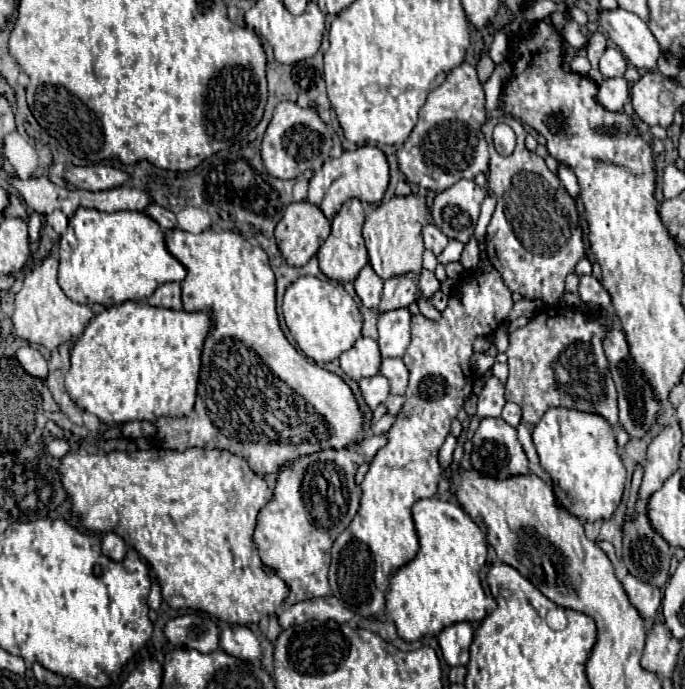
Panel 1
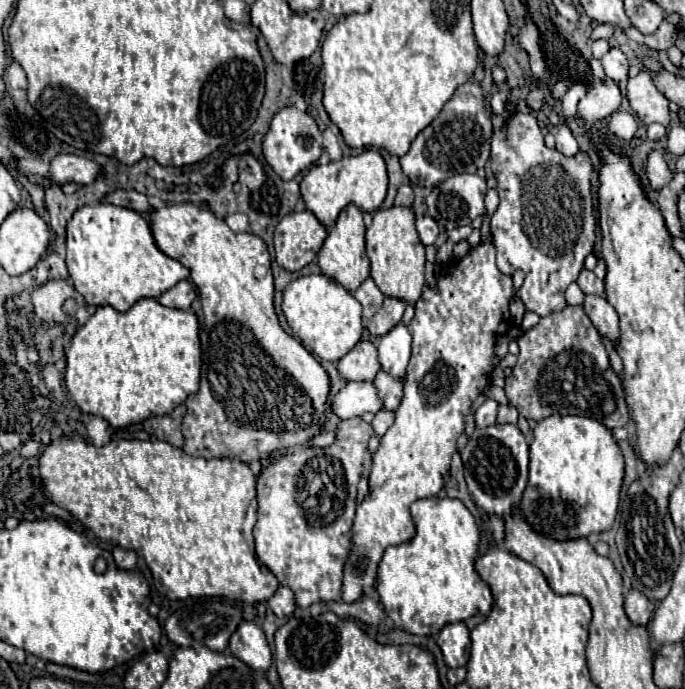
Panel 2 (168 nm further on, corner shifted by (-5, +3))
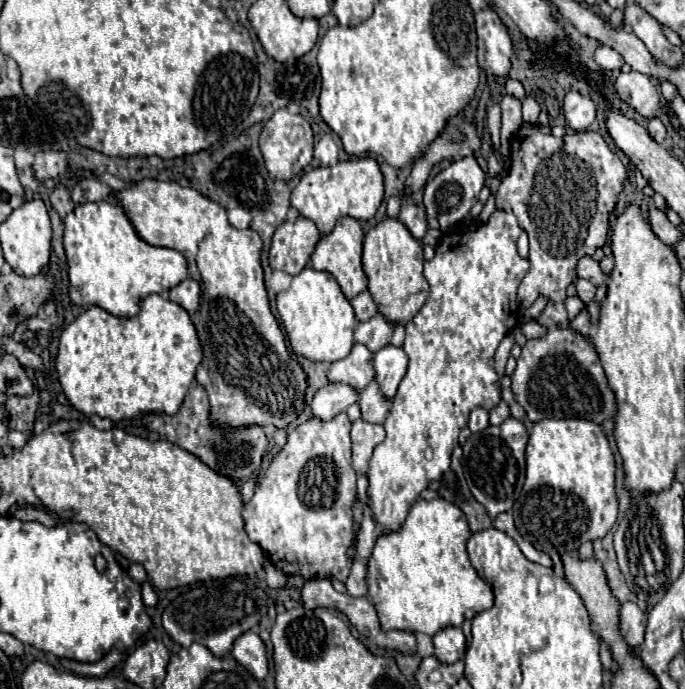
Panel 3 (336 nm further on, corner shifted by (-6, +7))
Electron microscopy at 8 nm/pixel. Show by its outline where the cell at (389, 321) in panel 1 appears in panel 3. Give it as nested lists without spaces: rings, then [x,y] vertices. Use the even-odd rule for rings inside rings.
[[[386,345],[374,355],[374,369],[376,369],[376,381],[384,397],[392,399],[408,369],[408,355],[404,353],[402,347]]]

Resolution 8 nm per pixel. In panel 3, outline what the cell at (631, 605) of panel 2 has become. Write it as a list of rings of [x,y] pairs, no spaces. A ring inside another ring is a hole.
[[[626,601],[620,607],[620,629],[632,649],[638,649],[642,645],[646,621],[646,613],[634,601]]]

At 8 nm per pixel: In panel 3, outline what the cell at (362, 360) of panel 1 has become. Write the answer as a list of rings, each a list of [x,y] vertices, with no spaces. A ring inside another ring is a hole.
[[[356,343],[348,357],[334,361],[328,369],[328,381],[332,383],[348,383],[354,389],[362,391],[374,377],[374,365],[372,365],[374,353],[366,347]]]

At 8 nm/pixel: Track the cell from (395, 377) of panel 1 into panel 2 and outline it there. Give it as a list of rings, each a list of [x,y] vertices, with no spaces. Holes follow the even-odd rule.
[[[379,371],[373,385],[377,389],[381,403],[383,403],[383,409],[395,411],[399,407],[401,397],[403,397],[403,381],[395,381],[393,377],[387,377],[387,373]]]

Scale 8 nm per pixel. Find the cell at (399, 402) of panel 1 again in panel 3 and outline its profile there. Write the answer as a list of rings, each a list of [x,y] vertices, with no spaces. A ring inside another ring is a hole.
[[[364,419],[354,421],[352,425],[352,465],[356,473],[366,475],[372,451],[384,439],[384,435],[386,433],[382,425],[372,425]]]

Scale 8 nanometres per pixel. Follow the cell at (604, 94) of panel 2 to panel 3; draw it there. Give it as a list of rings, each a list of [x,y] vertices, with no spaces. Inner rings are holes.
[[[570,91],[564,97],[564,115],[568,127],[574,131],[586,131],[596,119],[596,103],[588,95]]]

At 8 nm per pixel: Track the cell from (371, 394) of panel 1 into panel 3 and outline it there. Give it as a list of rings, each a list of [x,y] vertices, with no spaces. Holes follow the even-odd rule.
[[[328,383],[314,395],[312,413],[314,413],[314,417],[328,421],[334,415],[346,411],[350,405],[358,403],[358,399],[360,399],[360,393],[356,393],[356,389],[352,389],[350,385]]]

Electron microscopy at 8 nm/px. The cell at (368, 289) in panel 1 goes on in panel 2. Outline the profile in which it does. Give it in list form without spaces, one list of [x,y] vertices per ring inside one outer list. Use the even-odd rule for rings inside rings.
[[[373,279],[363,281],[361,287],[353,295],[363,305],[363,317],[365,319],[373,317],[379,311],[379,307],[383,305],[383,299],[385,299],[385,295],[377,289],[377,285],[373,283]]]

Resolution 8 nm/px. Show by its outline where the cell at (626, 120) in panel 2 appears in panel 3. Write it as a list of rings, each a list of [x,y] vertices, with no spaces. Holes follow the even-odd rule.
[[[522,125],[514,135],[512,135],[512,141],[510,141],[510,171],[508,175],[502,179],[500,183],[500,189],[496,193],[496,209],[504,209],[504,211],[510,211],[516,215],[518,219],[518,225],[520,229],[524,229],[530,237],[530,269],[526,273],[526,277],[522,279],[520,287],[518,287],[518,301],[520,305],[526,309],[530,307],[538,297],[546,297],[548,301],[564,301],[566,299],[566,289],[570,283],[574,283],[576,279],[576,263],[578,259],[582,259],[584,255],[592,255],[598,247],[602,247],[606,243],[606,237],[608,237],[608,213],[614,209],[616,205],[616,195],[622,191],[622,183],[626,179],[626,167],[622,165],[620,157],[616,153],[612,153],[606,145],[606,141],[602,139],[602,135],[598,131],[582,131],[582,133],[574,133],[570,131],[566,137],[562,139],[556,139],[554,135],[544,135],[536,125]]]

